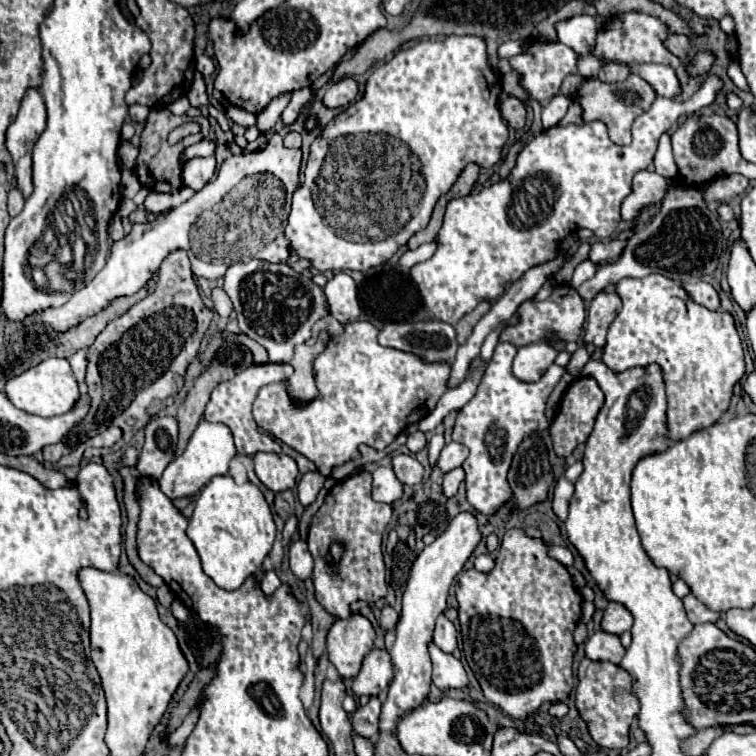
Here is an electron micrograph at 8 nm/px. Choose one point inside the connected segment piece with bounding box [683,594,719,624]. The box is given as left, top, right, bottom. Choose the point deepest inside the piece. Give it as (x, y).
(697, 613)

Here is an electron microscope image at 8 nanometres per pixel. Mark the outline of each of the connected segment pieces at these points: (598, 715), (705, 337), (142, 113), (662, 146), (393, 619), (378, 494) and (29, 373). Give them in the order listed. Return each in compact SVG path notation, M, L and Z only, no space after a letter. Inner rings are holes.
M583 658L577 668L577 694L575 704L581 718L589 720L593 740L607 750L621 750L629 746L629 725L640 710L639 698L633 694L633 678L621 666L607 660Z
M649 274L641 280L619 280L615 292L623 300L623 310L617 314L607 332L607 344L603 348L603 362L611 370L627 370L633 366L649 366L653 360L663 368L663 378L667 386L667 426L669 438L673 442L687 440L693 432L713 426L723 412L729 408L733 386L745 376L743 346L729 312L711 312L705 306L689 302L681 286L671 286L671 280L661 274Z
M133 104L133 106L129 106L129 116L131 116L133 122L145 122L147 116L149 116L149 110L151 110L151 108L147 108L147 106Z
M663 134L659 138L659 148L655 152L655 172L659 174L675 174L675 164L673 164L673 150L671 150L671 136Z
M385 606L379 616L379 626L383 630L393 630L397 626L397 620L399 620L399 614L391 606Z
M379 466L373 472L373 500L393 504L403 496L403 484L391 466Z
M47 358L41 364L25 370L23 374L13 376L5 386L5 392L9 394L9 400L17 408L21 408L29 414L37 414L37 416L65 414L79 400L77 380L75 380L75 374L73 374L73 370L65 358Z

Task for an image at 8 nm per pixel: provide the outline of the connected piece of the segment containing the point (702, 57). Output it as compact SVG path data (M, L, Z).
M697 54L697 56L693 58L693 66L691 66L691 74L693 74L693 76L697 76L697 74L705 74L705 72L709 70L711 62L713 62L711 54Z

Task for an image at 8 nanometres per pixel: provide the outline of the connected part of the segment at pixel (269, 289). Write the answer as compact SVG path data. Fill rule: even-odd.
M261 260L237 262L227 268L223 276L223 290L231 298L239 328L267 348L271 362L289 362L295 344L311 336L311 326L327 316L329 308L323 290L311 278L293 272L287 264L269 264Z

